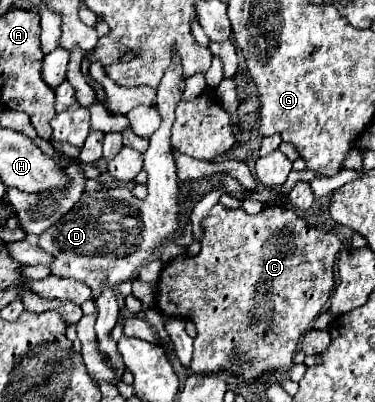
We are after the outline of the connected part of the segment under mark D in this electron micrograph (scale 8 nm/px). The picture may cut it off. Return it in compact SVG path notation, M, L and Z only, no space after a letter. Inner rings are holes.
M176 57L156 89L158 97L154 105L162 117L162 123L150 137L150 147L144 153L144 169L148 171L148 197L136 199L130 189L102 189L84 193L78 205L52 227L48 227L38 239L40 249L54 257L50 273L88 283L92 287L94 299L96 293L102 291L104 281L114 287L128 281L128 277L132 279L136 269L144 267L160 249L160 245L164 245L164 241L172 239L178 233L182 185L176 175L170 129L176 119L176 105L182 101L184 79L186 77L180 73L180 57Z

